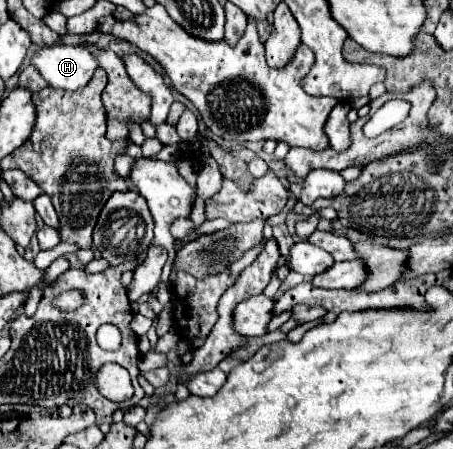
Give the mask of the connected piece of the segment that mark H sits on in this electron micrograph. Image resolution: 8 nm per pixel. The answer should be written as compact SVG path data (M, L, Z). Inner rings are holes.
M44 47L34 51L30 61L38 73L48 81L54 89L76 91L84 87L98 67L94 55L82 47Z

